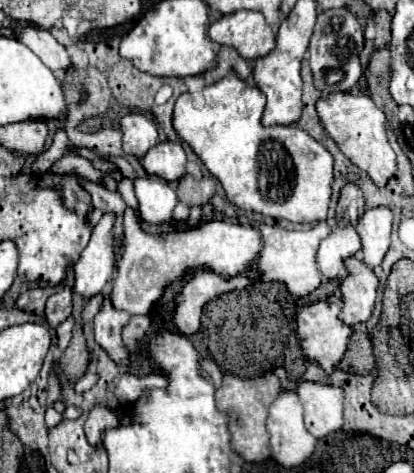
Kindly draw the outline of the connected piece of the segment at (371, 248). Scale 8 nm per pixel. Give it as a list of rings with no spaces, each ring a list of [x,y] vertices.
[[[374,207],[366,209],[364,215],[356,223],[356,233],[362,241],[364,263],[368,267],[376,267],[382,263],[388,247],[390,247],[390,233],[392,233],[392,211],[388,207]]]

